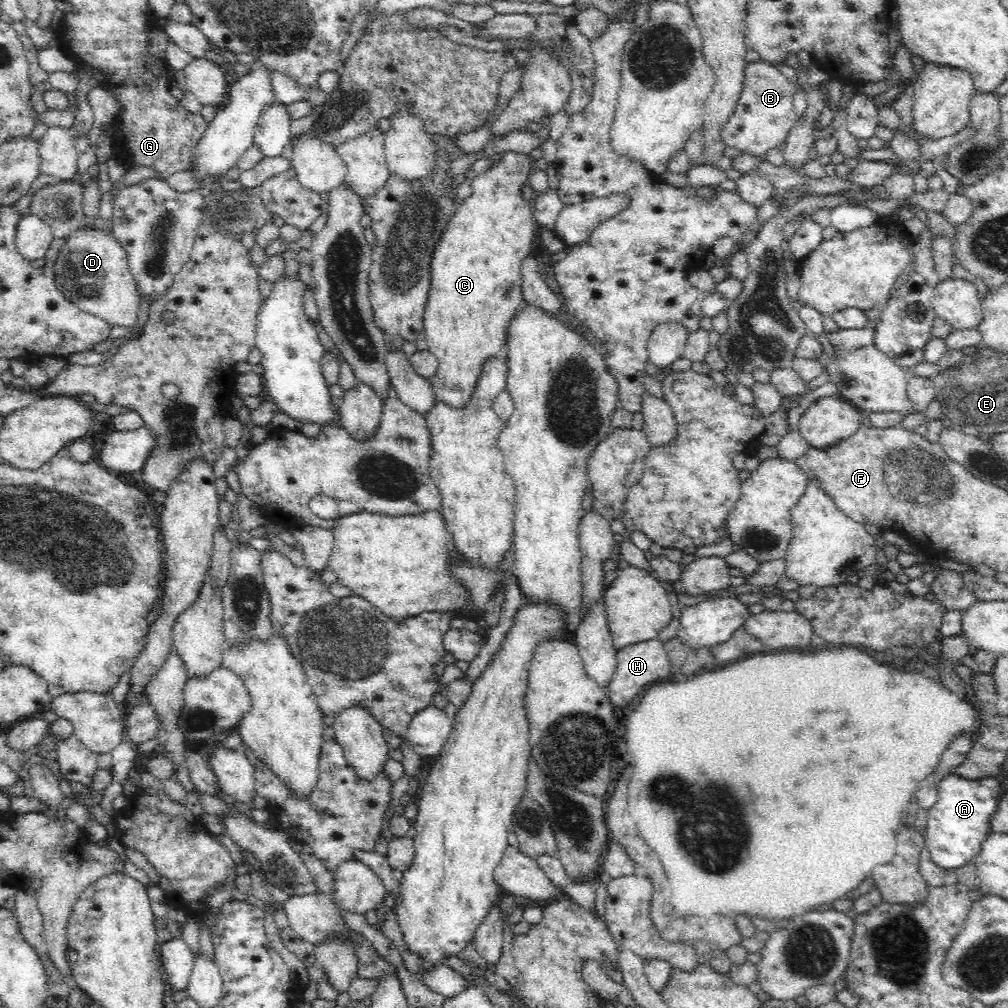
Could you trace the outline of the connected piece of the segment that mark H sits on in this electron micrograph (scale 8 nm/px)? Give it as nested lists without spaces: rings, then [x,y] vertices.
[[[658,639],[646,640],[638,642],[638,644],[626,646],[622,650],[618,650],[617,665],[608,681],[605,694],[608,701],[614,706],[626,706],[636,698],[642,688],[649,688],[654,685],[656,680],[666,678],[672,671],[672,665],[667,656],[664,644]]]

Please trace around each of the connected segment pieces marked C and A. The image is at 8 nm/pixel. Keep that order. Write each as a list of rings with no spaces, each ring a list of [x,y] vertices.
[[[515,151],[502,153],[488,170],[472,180],[472,194],[456,205],[444,230],[431,250],[430,292],[423,314],[422,337],[428,350],[438,359],[434,376],[429,378],[436,399],[452,407],[463,407],[472,398],[479,370],[489,356],[504,353],[506,331],[510,320],[524,303],[521,290],[522,262],[529,256],[532,238],[538,232],[532,203],[522,198],[522,190],[535,170],[534,160]]]
[[[950,775],[938,788],[937,801],[927,813],[925,846],[936,865],[953,870],[964,866],[978,854],[981,844],[989,837],[989,820],[995,813],[998,796],[1005,788],[996,778],[968,780],[966,777]]]

